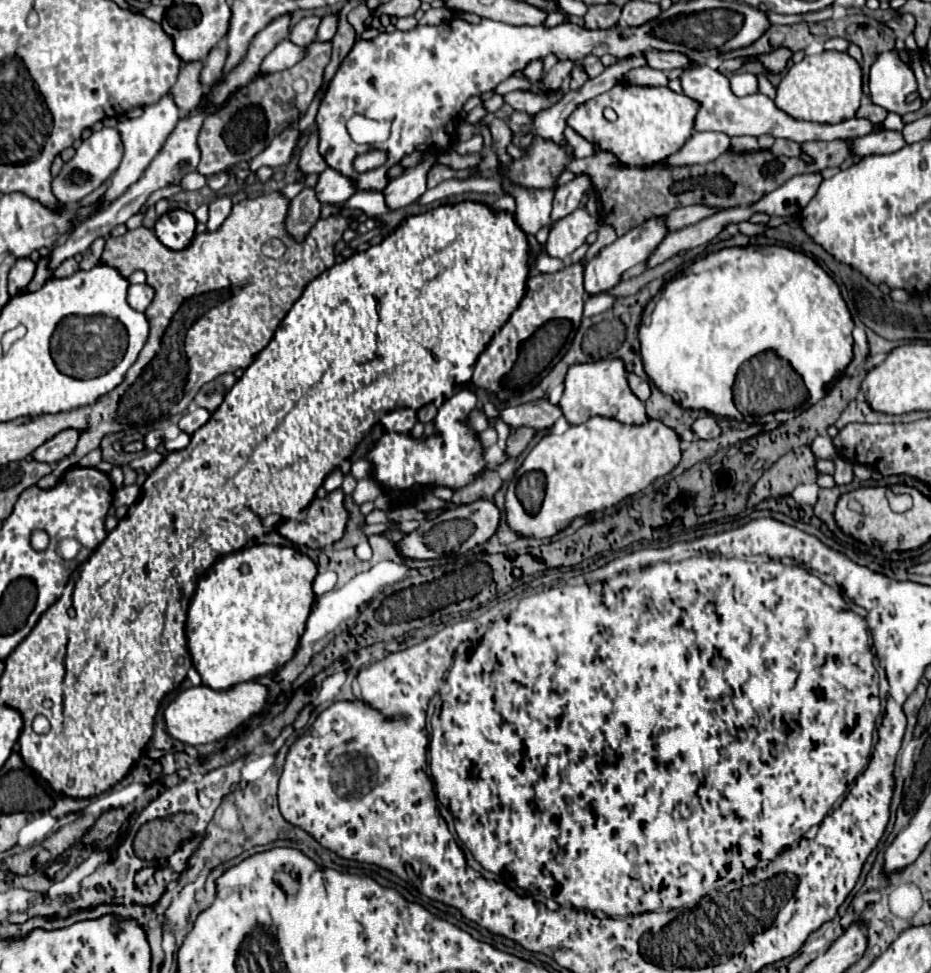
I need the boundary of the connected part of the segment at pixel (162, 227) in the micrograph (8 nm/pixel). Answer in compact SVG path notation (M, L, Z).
M175 209L163 215L155 223L155 233L163 245L167 245L169 249L181 251L191 245L195 237L195 227L197 227L197 221L191 213L183 209Z

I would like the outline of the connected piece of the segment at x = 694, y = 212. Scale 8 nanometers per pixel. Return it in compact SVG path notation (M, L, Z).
M707 205L679 207L679 209L673 209L671 213L667 213L667 225L669 225L669 231L679 231L679 229L695 225L719 211L721 211L719 207L707 207Z

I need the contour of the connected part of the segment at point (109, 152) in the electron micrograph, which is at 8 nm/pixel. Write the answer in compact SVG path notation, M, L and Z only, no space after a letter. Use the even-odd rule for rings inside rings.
M103 127L101 131L91 133L91 137L87 137L79 147L75 157L63 165L61 175L57 179L53 179L53 193L55 197L69 205L75 203L79 199L83 199L85 195L89 195L93 189L97 189L105 179L109 179L113 175L113 171L119 167L123 157L123 145L121 145L121 133L115 127Z

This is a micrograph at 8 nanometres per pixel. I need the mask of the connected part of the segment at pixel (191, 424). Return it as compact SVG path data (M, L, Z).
M195 407L195 409L191 409L191 411L179 421L179 429L191 435L191 433L195 433L201 425L205 425L209 419L211 419L211 413L209 413L207 409Z

